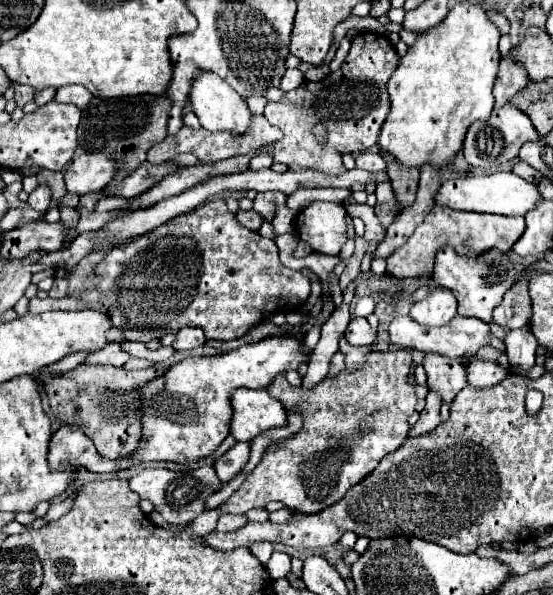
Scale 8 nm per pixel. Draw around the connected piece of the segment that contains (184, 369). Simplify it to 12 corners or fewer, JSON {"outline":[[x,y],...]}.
{"outline":[[294,336],[192,356],[136,390],[142,438],[108,460],[74,424],[54,470],[196,462],[230,432],[230,392],[308,362]]}

